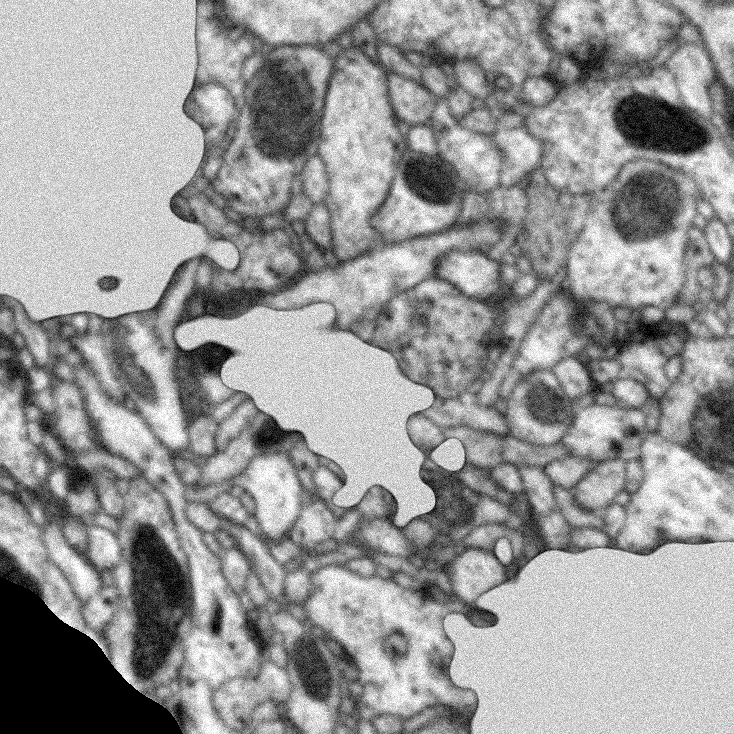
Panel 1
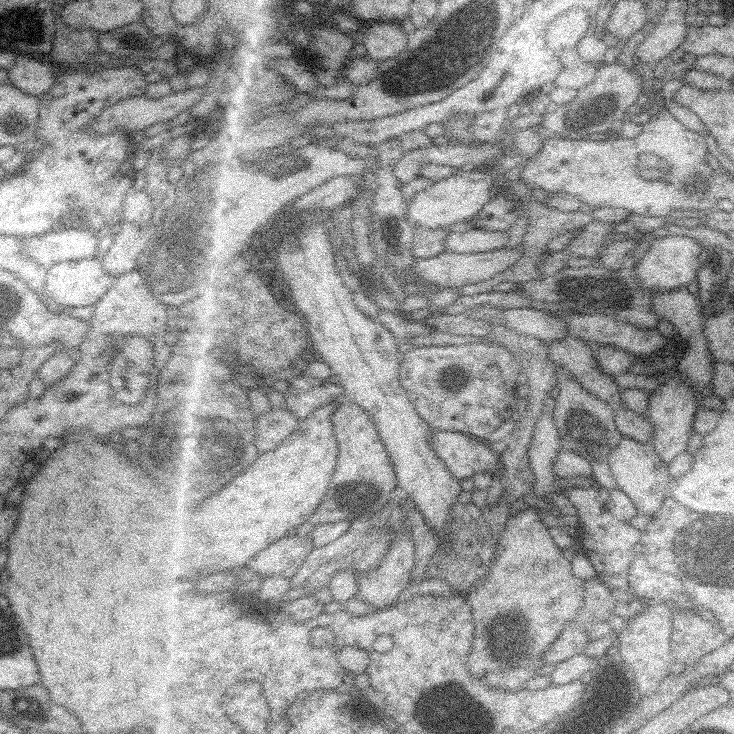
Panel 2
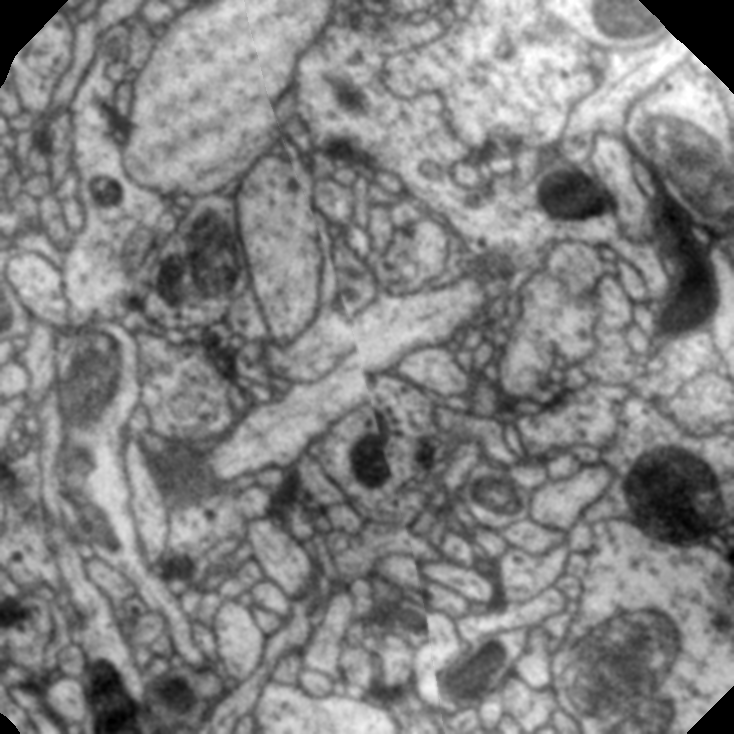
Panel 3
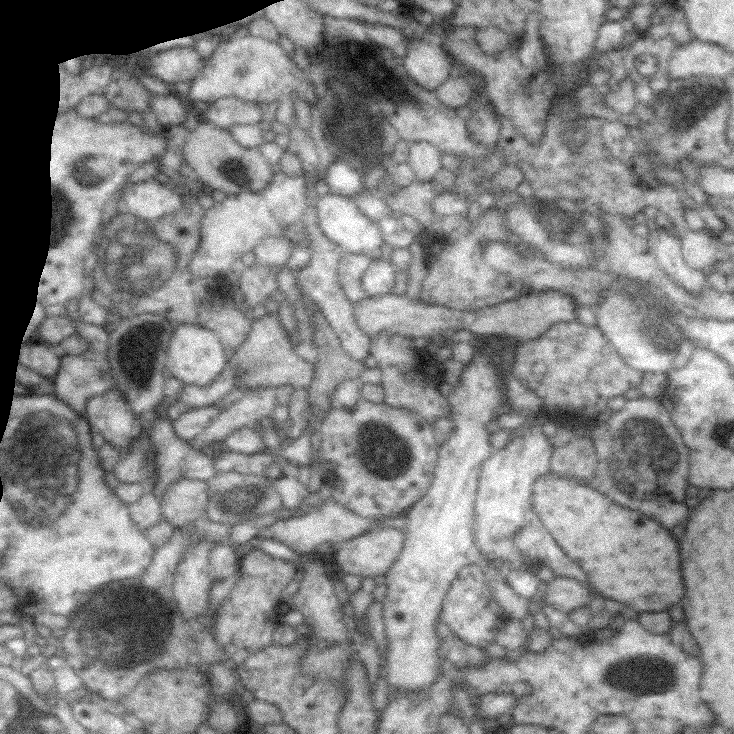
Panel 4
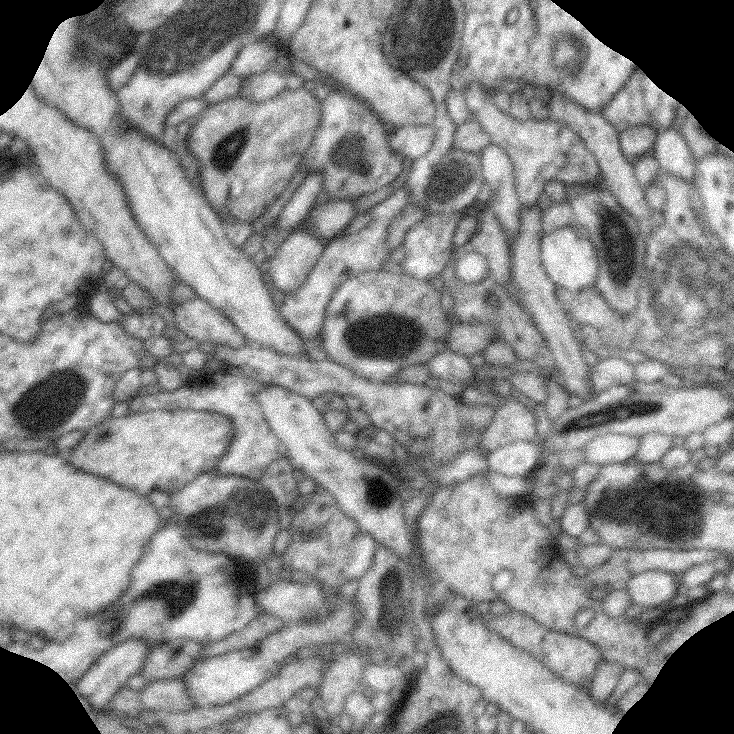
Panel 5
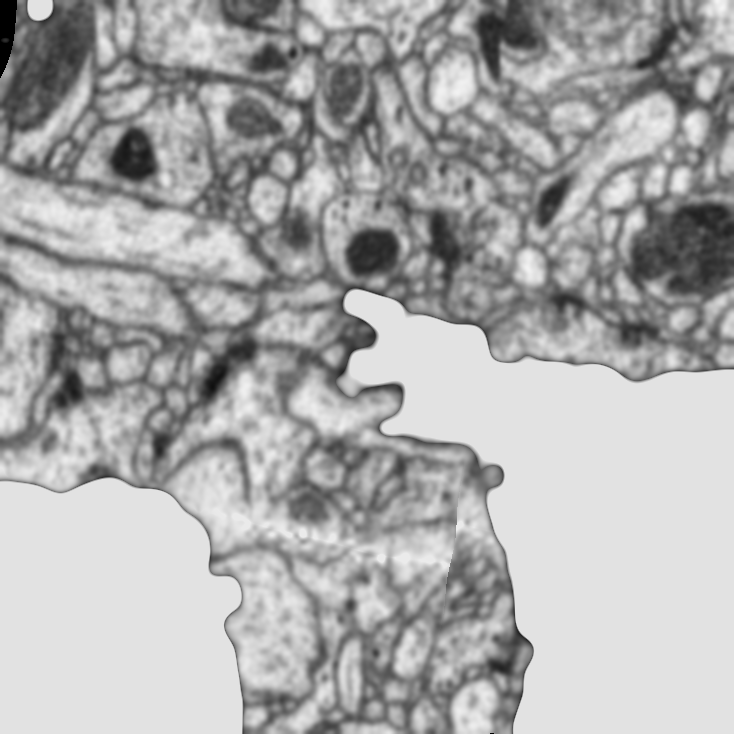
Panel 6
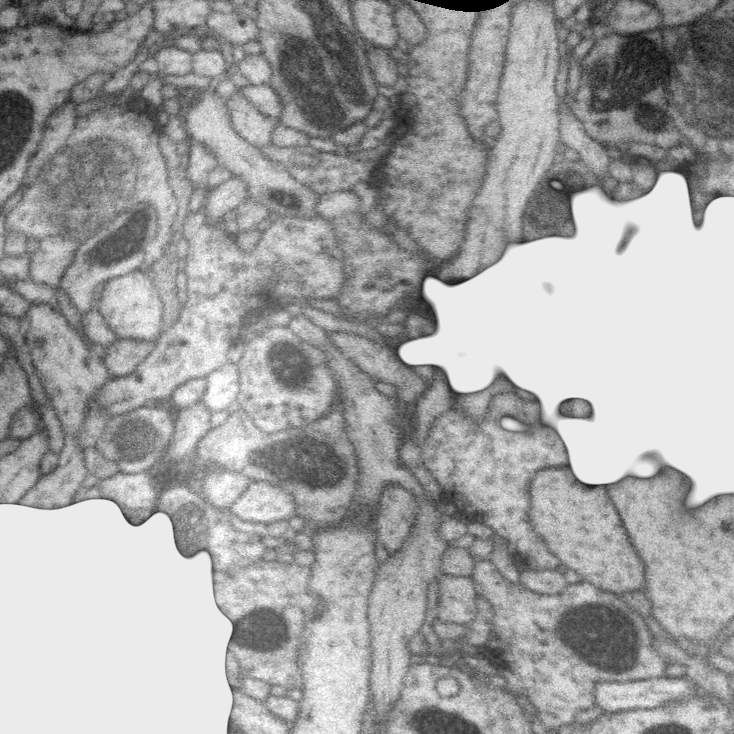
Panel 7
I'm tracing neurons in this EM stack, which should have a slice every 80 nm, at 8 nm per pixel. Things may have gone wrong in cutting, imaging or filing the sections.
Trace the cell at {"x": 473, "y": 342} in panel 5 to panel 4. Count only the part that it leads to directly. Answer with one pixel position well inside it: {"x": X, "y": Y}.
{"x": 266, "y": 359}

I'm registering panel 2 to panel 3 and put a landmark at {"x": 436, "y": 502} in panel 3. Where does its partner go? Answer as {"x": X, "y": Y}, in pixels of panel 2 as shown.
{"x": 556, "y": 379}

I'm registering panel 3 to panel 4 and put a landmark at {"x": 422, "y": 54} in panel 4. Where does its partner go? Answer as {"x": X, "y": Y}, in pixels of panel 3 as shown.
{"x": 65, "y": 715}

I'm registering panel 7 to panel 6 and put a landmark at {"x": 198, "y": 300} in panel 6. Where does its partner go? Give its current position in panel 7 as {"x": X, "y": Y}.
{"x": 397, "y": 544}

